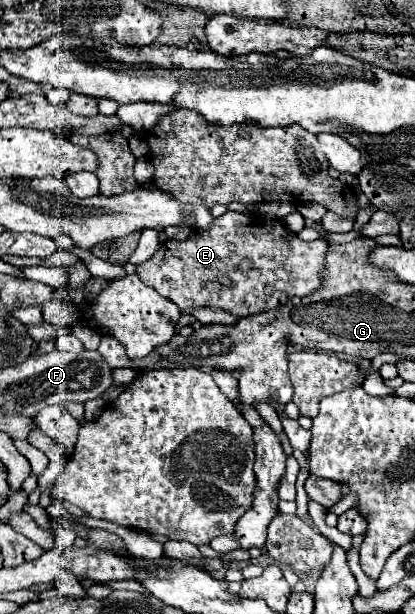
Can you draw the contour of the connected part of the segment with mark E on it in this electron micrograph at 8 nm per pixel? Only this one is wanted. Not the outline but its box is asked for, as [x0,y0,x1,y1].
[137,211,327,319]

